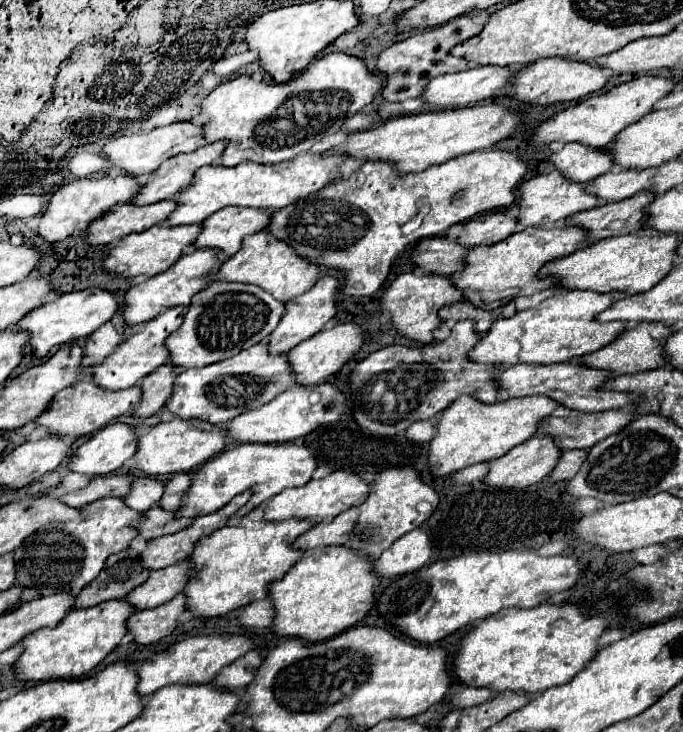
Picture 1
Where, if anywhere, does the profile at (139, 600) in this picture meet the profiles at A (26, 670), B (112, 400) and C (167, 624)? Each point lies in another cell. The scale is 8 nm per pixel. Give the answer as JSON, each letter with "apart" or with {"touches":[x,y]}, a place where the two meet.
{"A":{"touches":[130,604]},"B":"apart","C":{"touches":[160,603]}}

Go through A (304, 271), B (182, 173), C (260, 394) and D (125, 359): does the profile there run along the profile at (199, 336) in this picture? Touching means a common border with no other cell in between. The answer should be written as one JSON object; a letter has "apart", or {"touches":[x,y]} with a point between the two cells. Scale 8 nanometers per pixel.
{"A":{"touches":[253,285]},"B":"apart","C":{"touches":[222,359]},"D":{"touches":[170,333]}}

